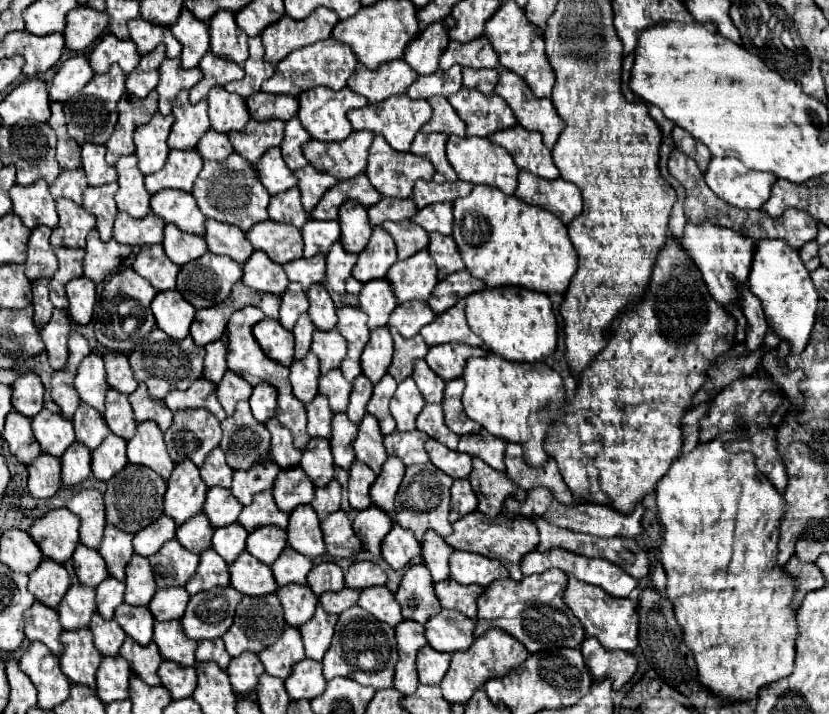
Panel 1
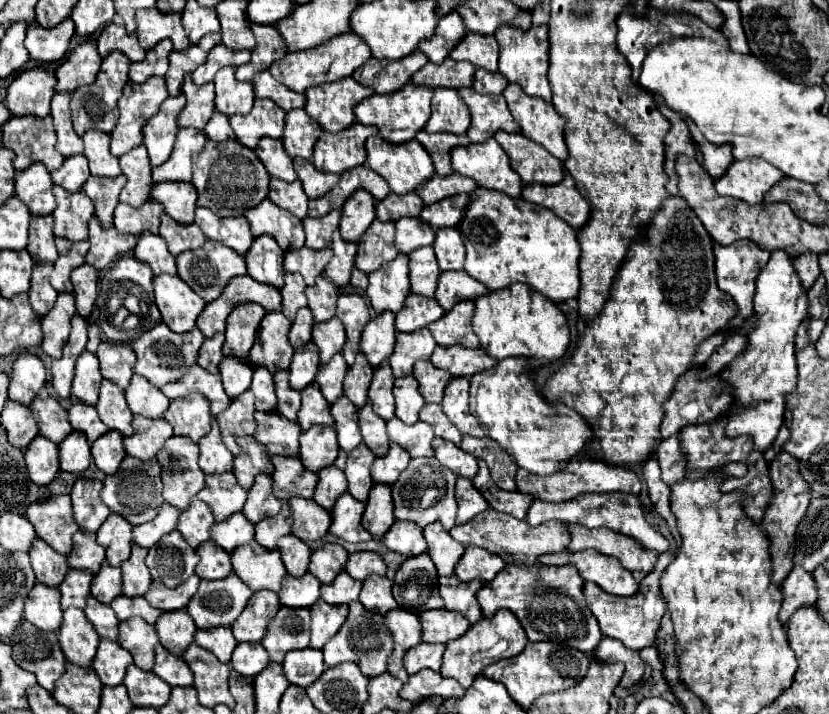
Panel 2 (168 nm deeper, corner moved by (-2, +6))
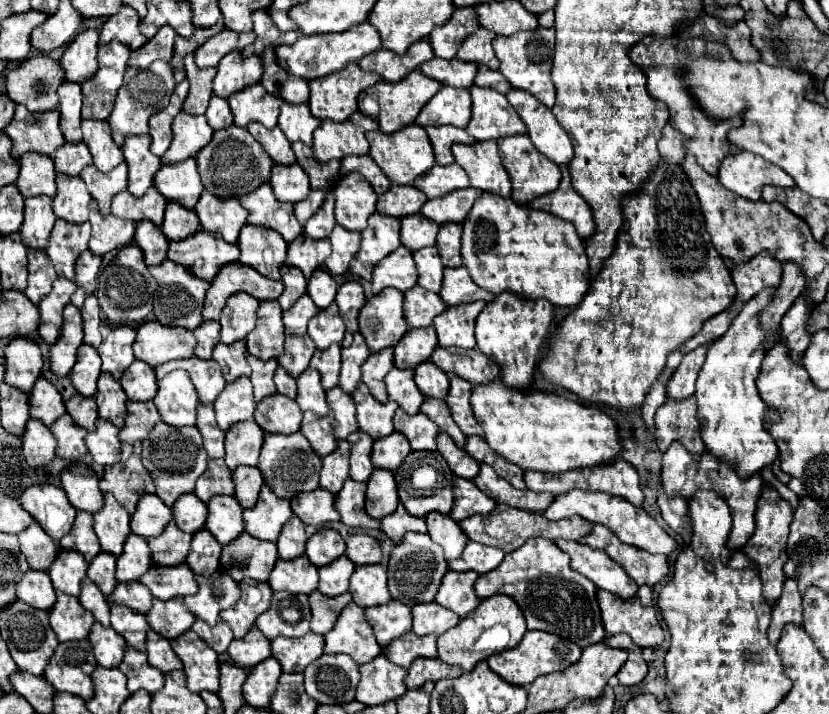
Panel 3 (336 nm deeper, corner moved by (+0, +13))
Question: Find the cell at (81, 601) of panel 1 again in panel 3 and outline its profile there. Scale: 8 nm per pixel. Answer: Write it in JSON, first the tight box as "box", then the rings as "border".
{"box":[49,549,87,597],"border":[[[67,549],[67,551],[59,551],[53,567],[49,569],[53,587],[57,591],[63,591],[67,595],[79,597],[81,593],[81,581],[87,575],[87,561],[85,557],[81,557],[81,553]]]}

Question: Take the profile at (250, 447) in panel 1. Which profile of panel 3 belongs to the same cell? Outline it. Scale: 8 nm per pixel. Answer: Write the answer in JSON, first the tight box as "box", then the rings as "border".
{"box":[215,377,255,431],"border":[[[239,377],[237,381],[227,383],[223,393],[215,399],[215,411],[221,431],[229,431],[229,425],[253,417],[255,401],[249,377]]]}

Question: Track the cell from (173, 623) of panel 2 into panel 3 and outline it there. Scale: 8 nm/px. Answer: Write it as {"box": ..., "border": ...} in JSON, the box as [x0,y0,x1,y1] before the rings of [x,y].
{"box":[147,597,195,639],"border":[[[181,597],[169,599],[169,601],[155,601],[151,611],[147,613],[147,621],[153,631],[161,633],[165,639],[177,639],[187,629],[191,629],[195,617],[185,609],[185,603]]]}

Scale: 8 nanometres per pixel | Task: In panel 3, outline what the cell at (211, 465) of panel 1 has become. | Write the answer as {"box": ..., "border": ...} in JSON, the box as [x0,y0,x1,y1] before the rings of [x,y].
{"box":[197,403,225,459],"border":[[[199,403],[199,407],[197,407],[197,429],[203,435],[203,445],[207,449],[209,459],[223,457],[225,455],[225,451],[223,451],[225,433],[217,425],[213,403],[207,403],[207,405]]]}

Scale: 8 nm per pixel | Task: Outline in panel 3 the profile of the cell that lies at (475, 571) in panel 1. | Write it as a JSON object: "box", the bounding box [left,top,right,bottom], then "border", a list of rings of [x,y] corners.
{"box":[449,541,505,575],"border":[[[469,541],[463,555],[459,559],[449,561],[449,567],[453,571],[477,571],[479,575],[489,573],[491,569],[495,569],[501,561],[503,561],[505,553],[501,549],[493,549],[493,547],[485,547],[485,545],[477,545],[475,541]]]}

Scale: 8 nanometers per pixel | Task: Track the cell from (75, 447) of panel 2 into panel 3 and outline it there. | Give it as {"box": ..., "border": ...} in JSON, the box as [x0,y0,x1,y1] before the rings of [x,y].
{"box":[49,415,87,459],"border":[[[69,415],[59,417],[53,427],[49,427],[51,433],[57,439],[57,455],[63,459],[81,459],[87,453],[85,437],[87,431],[79,425],[73,425],[73,419]]]}

